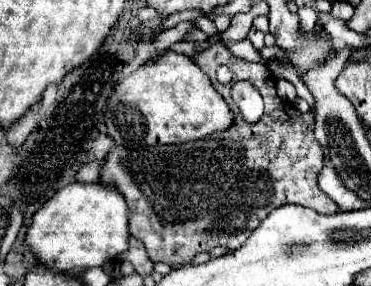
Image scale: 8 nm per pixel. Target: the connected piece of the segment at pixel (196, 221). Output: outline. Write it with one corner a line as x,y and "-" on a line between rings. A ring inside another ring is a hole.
218,41
212,43
206,51
200,51
194,57
194,61
210,77
214,89
226,99
226,103
234,111
236,115
234,125
226,133
214,133
202,141
190,141
182,145
156,145
156,147
138,147
138,149
114,145
110,153
104,157
100,167
100,183
114,185
126,199
130,211
130,235
146,245
148,257
154,263
162,261
180,267
180,265
188,265
194,259
194,255
202,251
210,251
212,247
224,247
228,251
234,251
250,237
250,233
270,213
266,211
266,207
276,209
286,203
296,203
314,209
316,213
322,215
334,215
336,211
340,211
334,205
334,201
330,201
330,197
326,197
316,185
318,183
316,177
322,169
322,147
318,145
312,133
314,115
302,115
292,107
292,103
278,97
276,81
272,79
268,67
234,57
228,51
228,47
224,47
-
220,65
228,65
232,69
234,73
232,81
246,79
254,83
254,87
262,93
266,107
258,123
246,123
242,115
236,113
236,105
230,97
232,85
222,85
216,81
216,69

